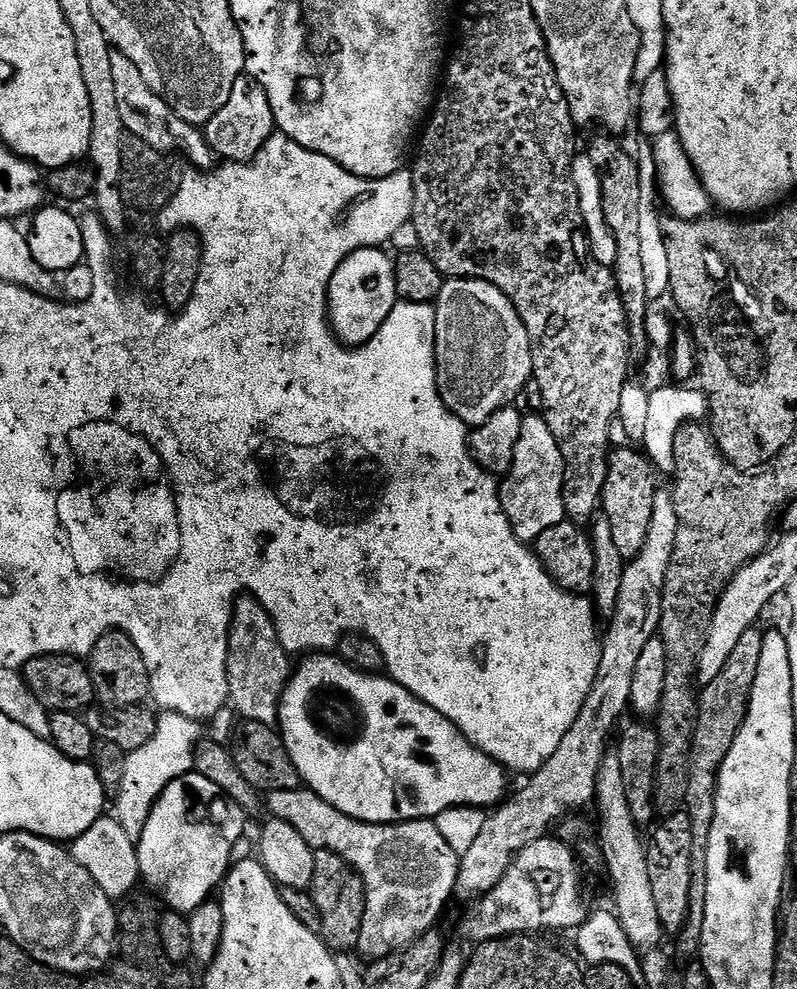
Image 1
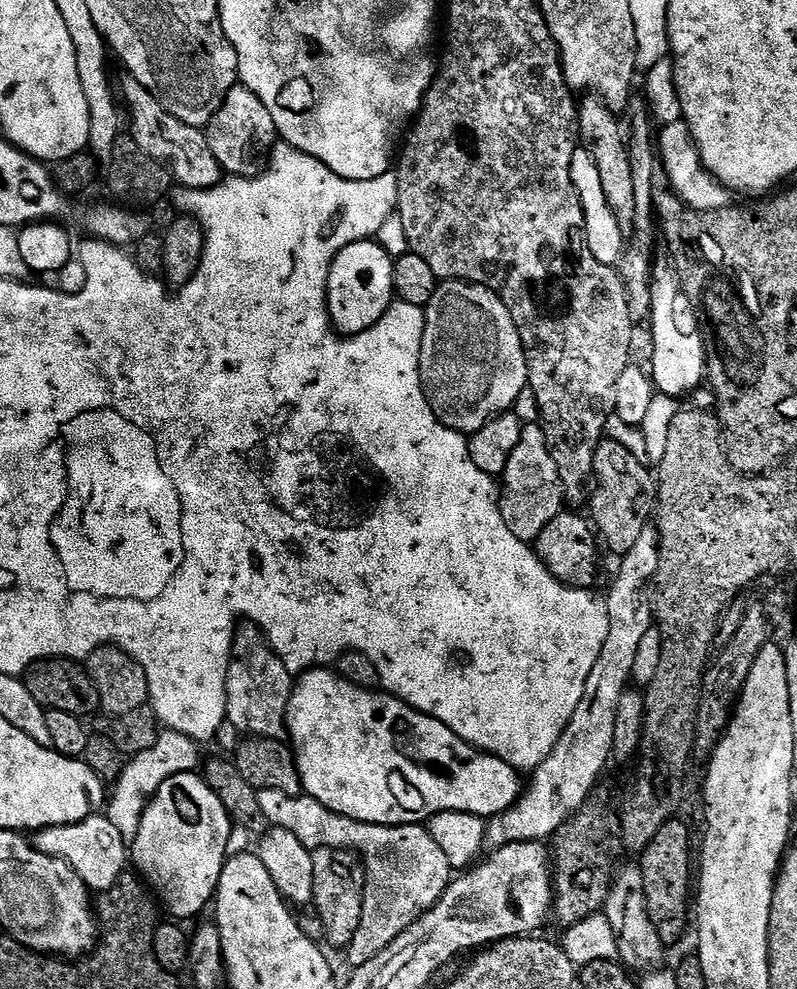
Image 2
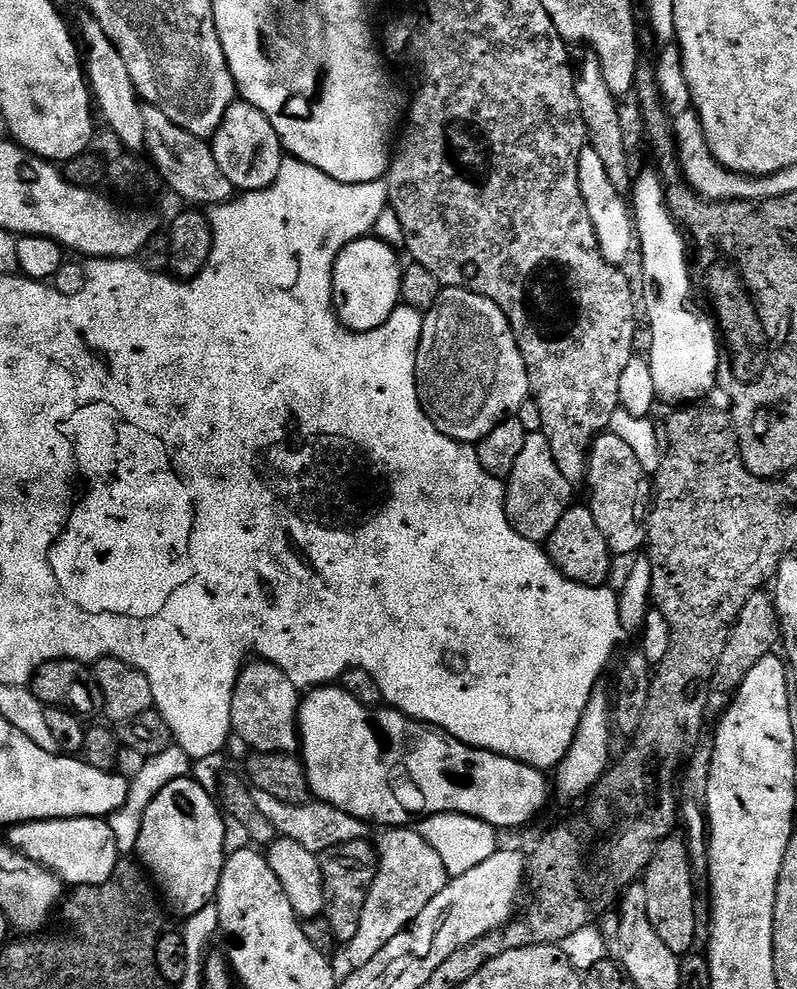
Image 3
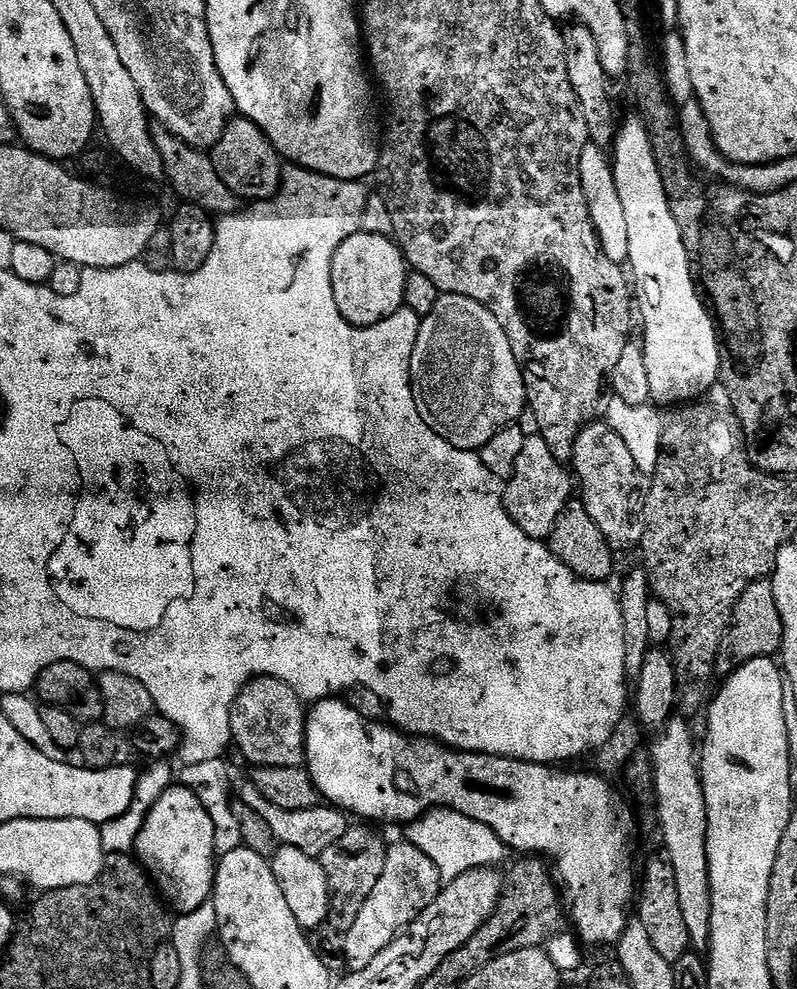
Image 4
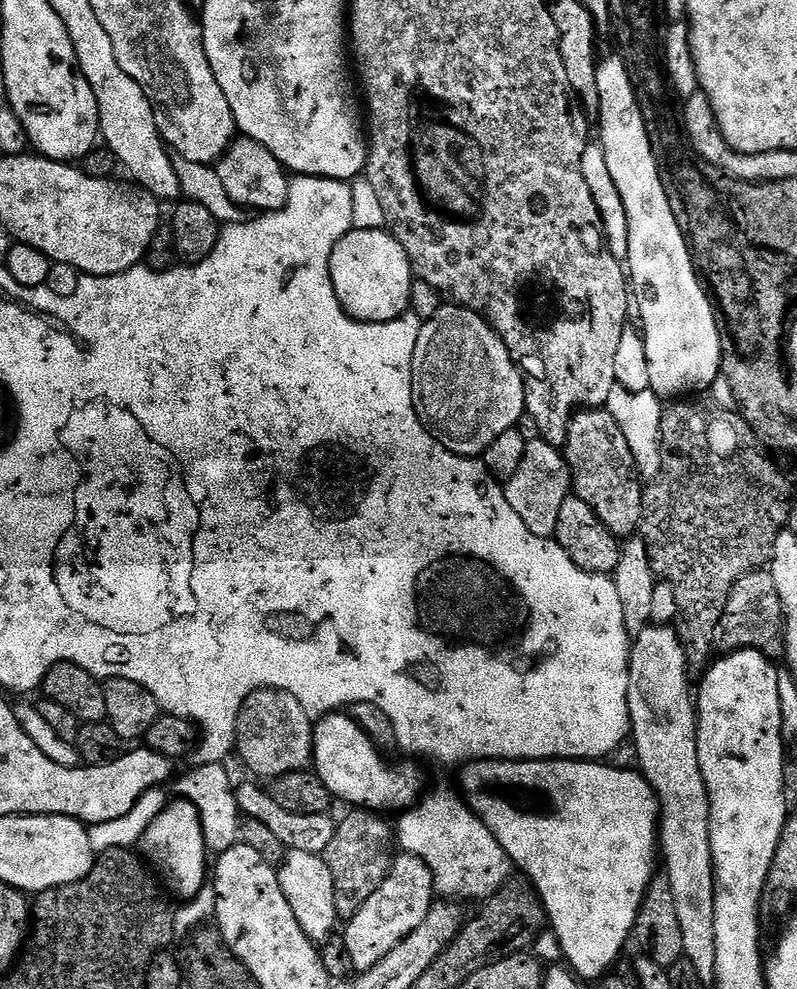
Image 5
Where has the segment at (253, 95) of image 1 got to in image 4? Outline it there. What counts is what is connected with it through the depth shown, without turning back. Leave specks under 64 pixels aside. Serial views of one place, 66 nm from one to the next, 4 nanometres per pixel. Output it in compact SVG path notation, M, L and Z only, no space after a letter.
M233 118L228 121L226 130L218 143L210 149L210 155L214 162L214 170L218 170L218 178L230 186L230 190L244 202L259 202L262 200L271 200L280 191L282 183L282 157L276 151L275 146L268 140L263 130L254 122L243 118Z

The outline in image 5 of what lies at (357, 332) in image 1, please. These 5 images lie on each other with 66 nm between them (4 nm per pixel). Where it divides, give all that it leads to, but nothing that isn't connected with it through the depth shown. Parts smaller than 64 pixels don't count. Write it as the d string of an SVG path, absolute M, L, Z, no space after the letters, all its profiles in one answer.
M355 229L334 246L330 258L332 285L344 313L362 324L389 324L410 308L413 274L406 250L387 230Z

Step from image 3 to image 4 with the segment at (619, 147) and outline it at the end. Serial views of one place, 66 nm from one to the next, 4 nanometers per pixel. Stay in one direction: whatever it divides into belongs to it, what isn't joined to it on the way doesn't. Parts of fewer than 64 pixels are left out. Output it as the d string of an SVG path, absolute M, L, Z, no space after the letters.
M575 22L569 23L563 29L563 34L564 49L566 50L566 74L570 74L570 86L574 86L574 98L578 98L578 106L582 106L582 118L586 118L586 130L588 131L589 141L596 144L599 148L611 149L618 131L618 119L616 120L612 110L612 96L608 93L610 77L608 77L606 70L602 66L602 54L598 50L598 41L594 38L594 34L590 34L590 30L586 30L584 24Z

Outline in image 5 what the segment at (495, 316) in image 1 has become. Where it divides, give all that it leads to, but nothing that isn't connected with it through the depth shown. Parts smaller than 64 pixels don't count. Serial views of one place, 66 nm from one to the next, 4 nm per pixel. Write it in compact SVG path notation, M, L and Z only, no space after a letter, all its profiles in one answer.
M451 302L441 303L438 314L434 318L423 321L418 334L418 346L414 346L414 362L412 363L412 397L414 398L414 410L418 418L428 427L429 432L446 450L450 450L456 456L483 457L484 451L498 438L498 434L506 434L506 430L517 427L519 418L526 412L524 407L524 373L516 367L516 363L510 358L510 350L502 342L502 338L492 328L491 324L480 313L463 308Z

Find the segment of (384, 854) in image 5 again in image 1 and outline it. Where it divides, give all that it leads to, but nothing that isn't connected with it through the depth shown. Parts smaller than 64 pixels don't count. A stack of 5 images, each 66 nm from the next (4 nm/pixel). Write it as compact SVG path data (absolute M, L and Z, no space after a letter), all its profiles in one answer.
M316 852L314 878L310 889L318 914L322 914L322 930L319 935L333 953L352 952L358 942L364 917L364 883L360 875L338 854Z

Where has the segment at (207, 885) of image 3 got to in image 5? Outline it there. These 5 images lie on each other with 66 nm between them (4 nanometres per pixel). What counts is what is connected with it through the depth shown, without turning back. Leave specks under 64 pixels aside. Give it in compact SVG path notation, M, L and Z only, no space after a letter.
M173 799L168 802L150 826L146 827L138 848L151 871L159 877L169 893L172 891L177 896L177 901L187 902L194 899L206 886L204 878L210 872L210 853L204 841L198 812L189 799Z

